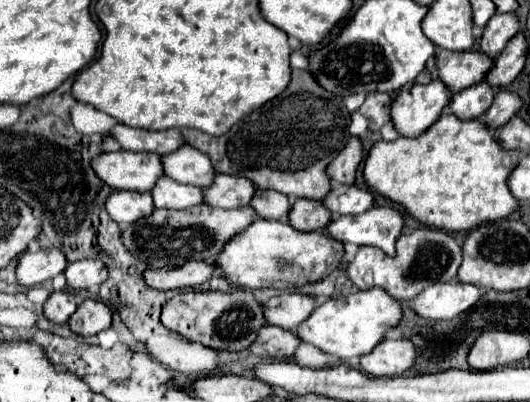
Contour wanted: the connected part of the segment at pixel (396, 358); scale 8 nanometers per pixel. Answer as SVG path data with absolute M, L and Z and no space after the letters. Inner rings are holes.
M390 340L380 342L368 356L362 356L360 366L372 376L400 376L410 370L418 354L412 340Z

